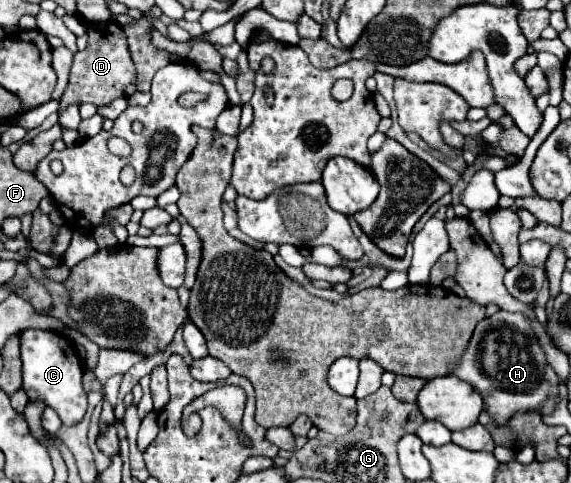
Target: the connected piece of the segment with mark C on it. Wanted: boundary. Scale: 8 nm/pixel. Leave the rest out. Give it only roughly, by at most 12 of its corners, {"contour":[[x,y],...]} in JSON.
{"contour":[[44,329],[20,333],[22,391],[64,425],[86,413],[76,345]]}

